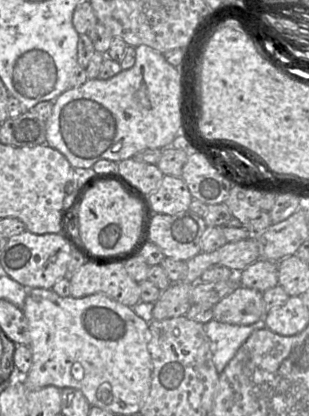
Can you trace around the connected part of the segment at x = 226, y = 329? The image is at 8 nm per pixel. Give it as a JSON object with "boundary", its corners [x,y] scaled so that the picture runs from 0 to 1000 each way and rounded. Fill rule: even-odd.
{"boundary":[[[693,767],[663,779],[680,815],[693,877],[712,899],[803,810],[835,791],[854,791],[851,767],[812,781],[748,781]]]}

